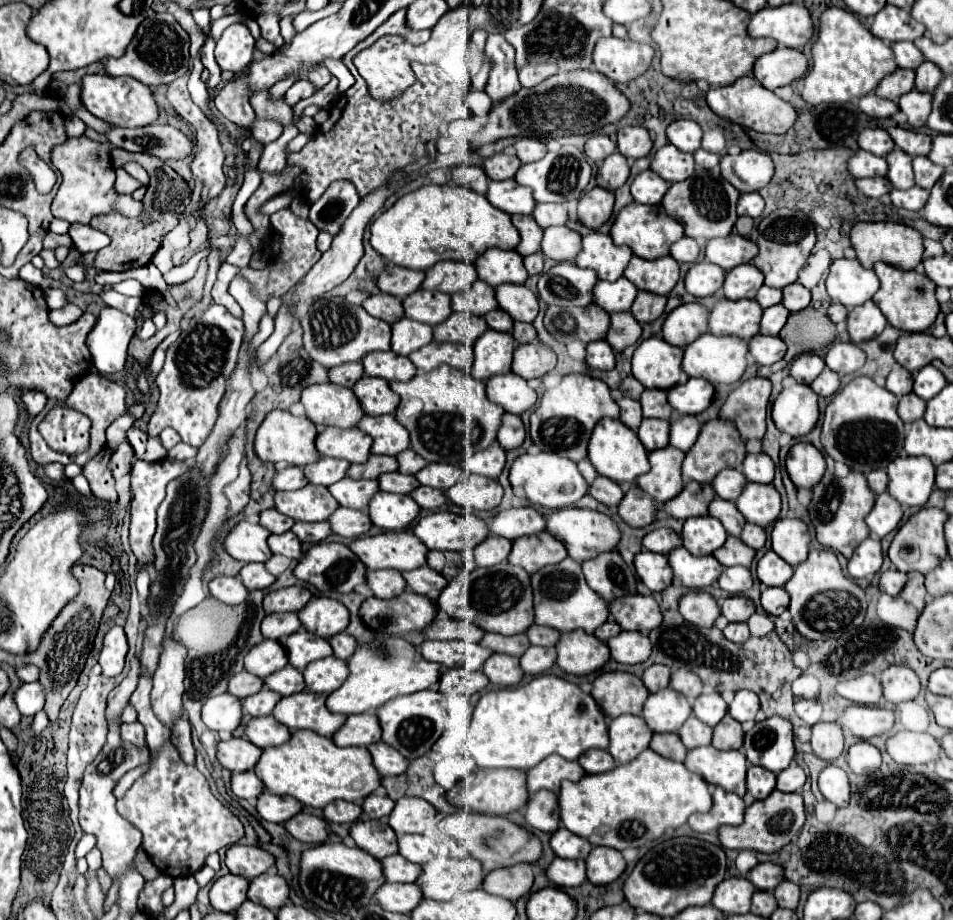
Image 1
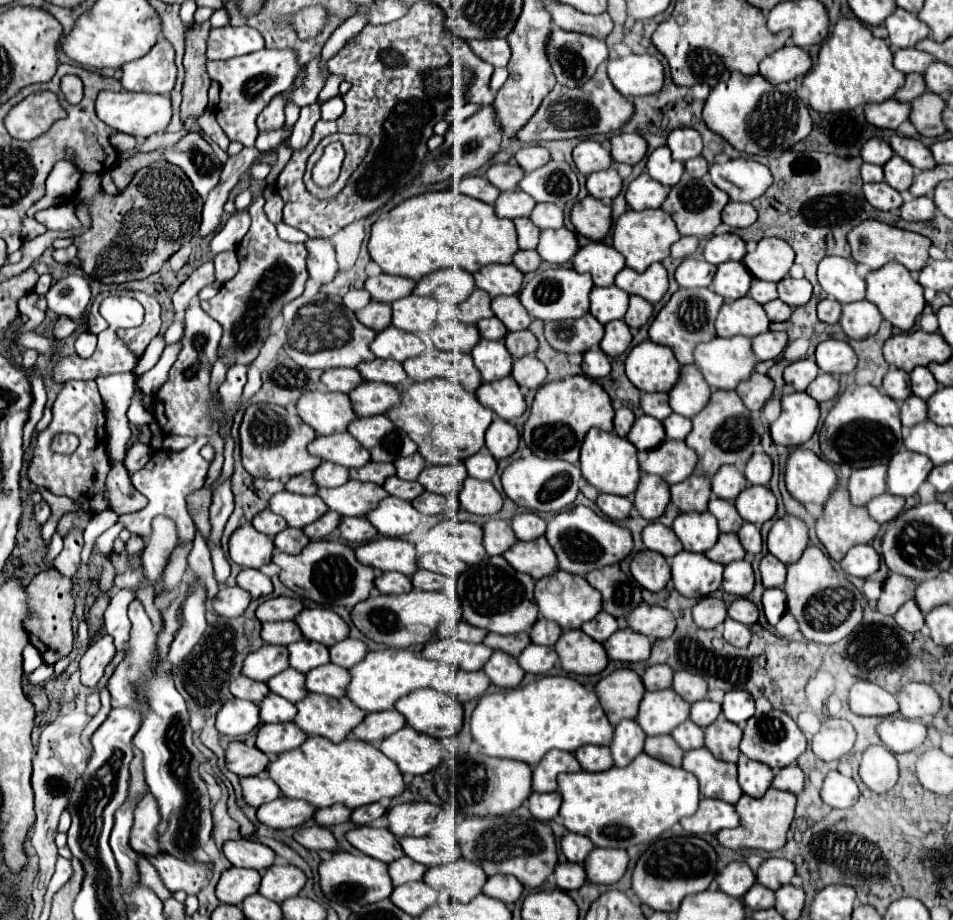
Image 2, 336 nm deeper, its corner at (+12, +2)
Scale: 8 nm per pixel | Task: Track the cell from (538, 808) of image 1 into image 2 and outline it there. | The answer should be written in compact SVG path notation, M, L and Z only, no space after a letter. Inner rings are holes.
M533 792L529 796L529 812L537 820L553 820L559 812L559 806L561 806L561 794L559 792L551 792L551 794Z

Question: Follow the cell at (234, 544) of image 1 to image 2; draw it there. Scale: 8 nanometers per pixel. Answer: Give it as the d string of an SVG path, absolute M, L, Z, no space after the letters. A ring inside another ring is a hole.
M251 524L237 528L229 538L229 558L243 568L261 568L271 562L273 540L257 532Z

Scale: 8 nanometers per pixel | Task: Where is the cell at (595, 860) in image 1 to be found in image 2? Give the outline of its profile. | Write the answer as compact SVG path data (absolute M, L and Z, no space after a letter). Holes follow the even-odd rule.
M593 848L585 858L587 880L593 884L615 884L627 870L629 856L621 848Z

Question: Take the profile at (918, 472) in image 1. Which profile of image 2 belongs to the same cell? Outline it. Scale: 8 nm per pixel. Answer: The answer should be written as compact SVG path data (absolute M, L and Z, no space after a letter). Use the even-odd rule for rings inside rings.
M897 452L887 468L887 492L907 498L917 492L917 488L927 480L933 462L927 456L917 456L915 452Z

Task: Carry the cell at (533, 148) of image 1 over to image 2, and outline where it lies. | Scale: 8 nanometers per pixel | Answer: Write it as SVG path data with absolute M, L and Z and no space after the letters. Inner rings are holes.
M525 146L515 154L515 162L525 172L531 172L533 168L539 168L541 164L549 162L549 150L543 146Z

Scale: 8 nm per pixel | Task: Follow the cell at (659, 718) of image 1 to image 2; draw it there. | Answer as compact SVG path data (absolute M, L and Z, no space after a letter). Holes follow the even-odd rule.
M667 688L645 692L639 706L639 716L635 720L647 736L657 736L657 734L669 734L673 728L685 722L687 716L689 716L689 704L681 696L677 696L673 688Z

